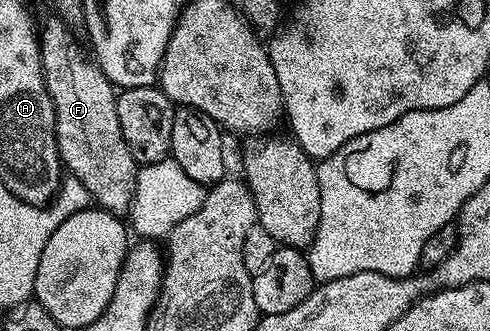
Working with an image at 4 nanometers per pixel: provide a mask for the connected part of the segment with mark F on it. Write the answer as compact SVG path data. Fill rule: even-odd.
M51 18L40 28L42 45L42 73L46 79L46 89L54 100L56 114L56 142L58 153L62 159L62 167L69 175L74 176L88 190L91 201L105 212L122 218L130 211L133 195L136 194L137 176L140 165L132 158L132 150L128 150L128 142L124 142L124 134L120 130L120 118L116 114L115 85L103 74L102 69L88 55L87 49L78 45L79 37L71 32L62 20Z

